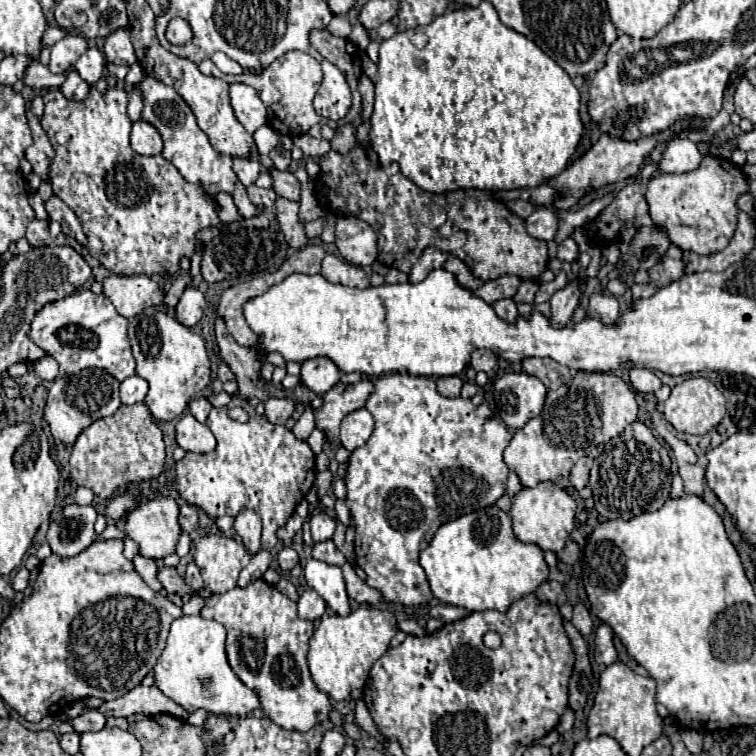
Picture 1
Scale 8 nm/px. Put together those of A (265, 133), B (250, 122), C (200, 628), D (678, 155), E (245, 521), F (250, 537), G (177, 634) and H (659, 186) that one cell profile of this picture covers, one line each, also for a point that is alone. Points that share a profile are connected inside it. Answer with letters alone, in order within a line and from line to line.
A
B
C G
D
E F
H

